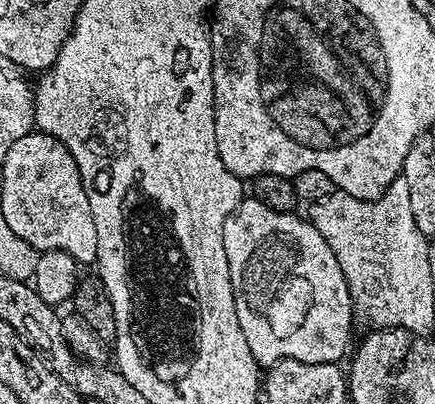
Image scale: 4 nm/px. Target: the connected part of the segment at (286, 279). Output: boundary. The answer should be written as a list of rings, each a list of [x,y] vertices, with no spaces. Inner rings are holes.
[[[245,196],[242,197],[241,203],[229,213],[227,220],[223,224],[223,252],[227,252],[227,268],[231,272],[231,284],[235,292],[235,312],[239,312],[239,328],[243,328],[243,337],[247,339],[247,348],[251,348],[251,356],[255,356],[257,363],[265,368],[275,365],[284,358],[303,360],[307,364],[340,363],[342,361],[341,357],[345,353],[346,357],[351,350],[349,341],[353,338],[355,307],[349,285],[343,274],[343,268],[335,256],[335,252],[331,250],[331,244],[304,217],[297,217],[296,213],[275,212],[275,208],[267,208],[267,204],[259,204],[257,198]]]

